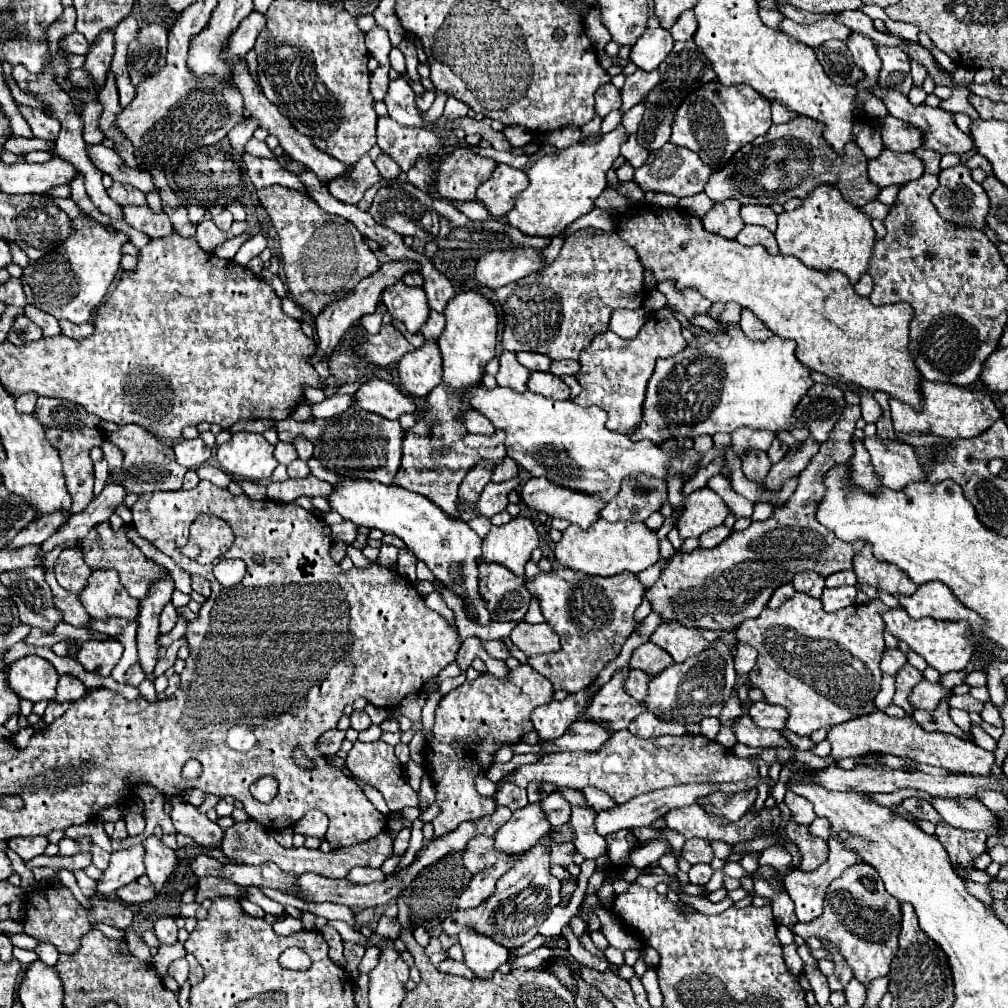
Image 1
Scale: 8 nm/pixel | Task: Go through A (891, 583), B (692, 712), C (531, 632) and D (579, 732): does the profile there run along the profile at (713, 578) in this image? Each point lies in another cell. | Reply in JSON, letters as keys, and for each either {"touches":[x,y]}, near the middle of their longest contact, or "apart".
{"A":{"touches":[856,555]},"B":{"touches":[727,627]},"C":"apart","D":"apart"}

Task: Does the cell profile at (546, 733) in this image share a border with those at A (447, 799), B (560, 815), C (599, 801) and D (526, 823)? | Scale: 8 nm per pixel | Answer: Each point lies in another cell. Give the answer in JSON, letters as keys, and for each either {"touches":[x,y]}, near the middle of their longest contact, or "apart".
{"A":{"touches":[533,710]},"B":"apart","C":"apart","D":"apart"}

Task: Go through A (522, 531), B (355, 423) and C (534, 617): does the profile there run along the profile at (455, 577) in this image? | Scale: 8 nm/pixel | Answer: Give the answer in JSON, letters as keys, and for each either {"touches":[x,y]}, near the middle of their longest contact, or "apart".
{"A":{"touches":[480,551]},"B":{"touches":[368,480]},"C":"apart"}

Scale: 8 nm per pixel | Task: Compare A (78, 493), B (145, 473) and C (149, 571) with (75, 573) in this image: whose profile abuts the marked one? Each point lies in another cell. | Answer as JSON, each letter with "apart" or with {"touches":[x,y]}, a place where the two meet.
{"A":"apart","B":"apart","C":{"touches":[84,558]}}

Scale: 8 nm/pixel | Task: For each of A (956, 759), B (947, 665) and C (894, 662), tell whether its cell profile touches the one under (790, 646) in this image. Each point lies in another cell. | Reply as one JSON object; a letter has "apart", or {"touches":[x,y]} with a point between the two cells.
{"A":{"touches":[851,718]},"B":{"touches":[883,619]},"C":{"touches":[881,660]}}

